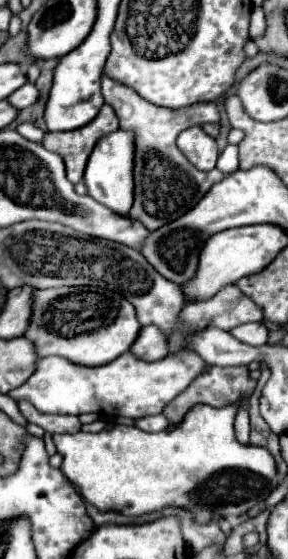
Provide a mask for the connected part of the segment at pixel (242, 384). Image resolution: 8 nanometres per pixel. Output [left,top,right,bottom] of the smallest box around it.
[163,366,257,426]

